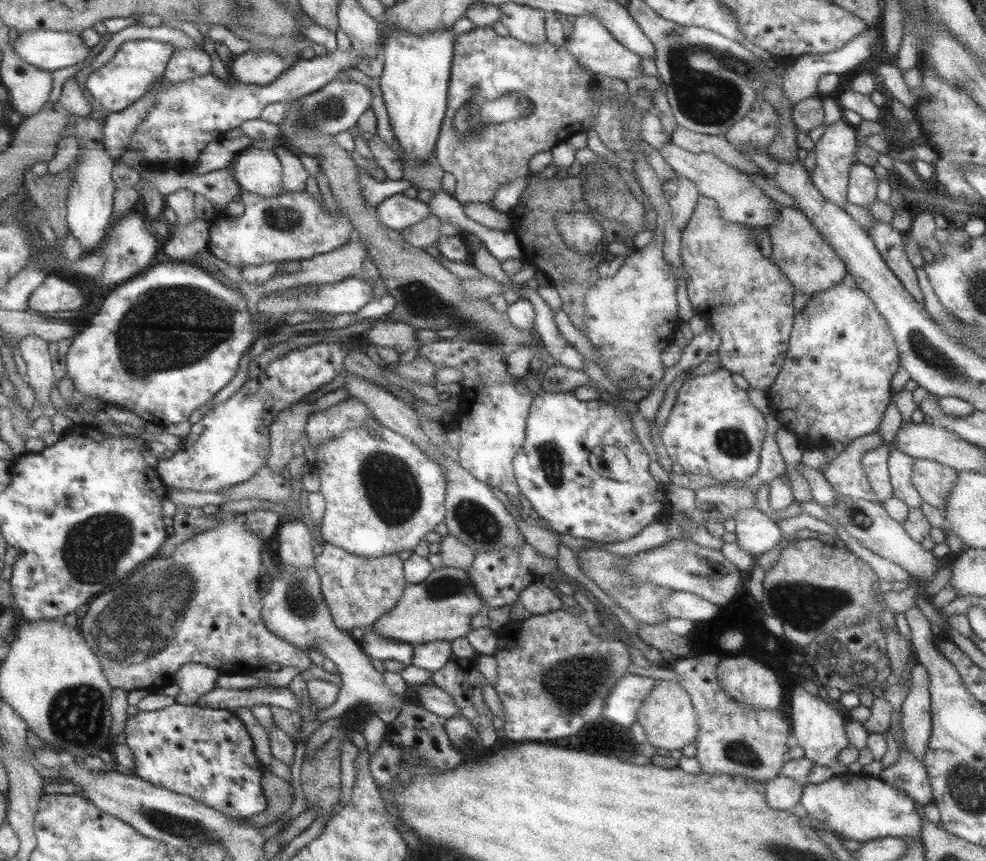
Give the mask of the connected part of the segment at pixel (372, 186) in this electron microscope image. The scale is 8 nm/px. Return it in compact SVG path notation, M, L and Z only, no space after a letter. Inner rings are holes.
M358 168L358 181L360 184L360 195L364 198L363 202L371 208L376 208L379 202L383 202L386 198L399 193L408 193L411 187L409 180L401 177L398 180L385 179L383 181L371 178L362 168Z

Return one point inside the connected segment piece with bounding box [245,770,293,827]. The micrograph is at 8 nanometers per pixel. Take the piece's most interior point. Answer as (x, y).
(277, 792)

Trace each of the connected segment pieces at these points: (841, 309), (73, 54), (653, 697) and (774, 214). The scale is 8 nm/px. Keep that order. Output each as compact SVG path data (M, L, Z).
M845 274L843 281L823 292L815 292L806 300L802 310L795 311L794 319L792 322L792 329L790 330L790 338L788 344L788 350L775 377L775 380L765 390L770 400L770 405L773 406L774 416L777 416L776 420L780 422L781 426L785 427L788 431L792 432L798 437L798 440L802 440L804 436L807 438L807 442L810 439L812 442L839 442L843 445L849 445L856 438L871 434L878 430L879 422L883 416L883 411L889 403L893 395L891 388L891 378L895 374L895 370L899 368L899 352L897 352L897 346L893 342L887 321L881 316L881 313L875 308L873 301L867 296L867 293L863 293L863 290L859 290L855 286L855 280L848 274Z
M41 29L17 33L12 49L23 62L47 71L77 64L91 50L73 32Z
M655 679L655 685L651 692L643 698L639 705L636 722L643 728L647 742L652 747L666 751L680 750L697 736L696 715L691 706L690 698L683 687L677 686L677 682L671 680Z
M668 142L657 152L665 159L665 162L676 172L690 180L698 190L699 195L712 198L719 206L719 214L725 222L735 222L753 226L765 226L766 228L779 219L779 212L775 202L763 193L759 186L755 185L747 175L739 169L733 168L719 160L711 153L691 153Z

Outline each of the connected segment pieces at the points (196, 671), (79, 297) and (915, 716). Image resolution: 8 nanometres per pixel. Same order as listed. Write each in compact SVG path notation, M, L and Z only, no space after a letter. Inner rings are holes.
M200 662L182 664L172 676L172 683L177 685L179 692L174 697L179 705L193 705L195 701L209 690L216 687L220 672Z
M49 274L45 275L44 280L27 299L27 306L39 313L59 310L79 311L83 304L87 304L87 294L79 286L57 275Z
M915 662L910 669L911 687L905 693L900 715L907 750L917 762L923 762L931 734L930 694L927 669Z

